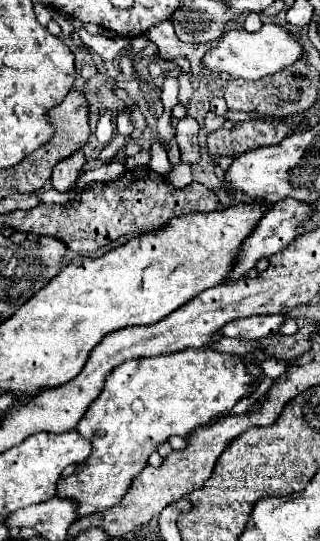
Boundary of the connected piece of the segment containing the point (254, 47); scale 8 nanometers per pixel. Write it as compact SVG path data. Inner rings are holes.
M264 23L258 31L250 33L246 29L232 29L228 31L222 41L204 55L202 63L206 65L208 71L218 71L218 73L228 73L232 77L242 77L242 79L262 79L266 75L274 75L284 67L290 67L298 59L304 57L304 45L282 25L278 23Z

